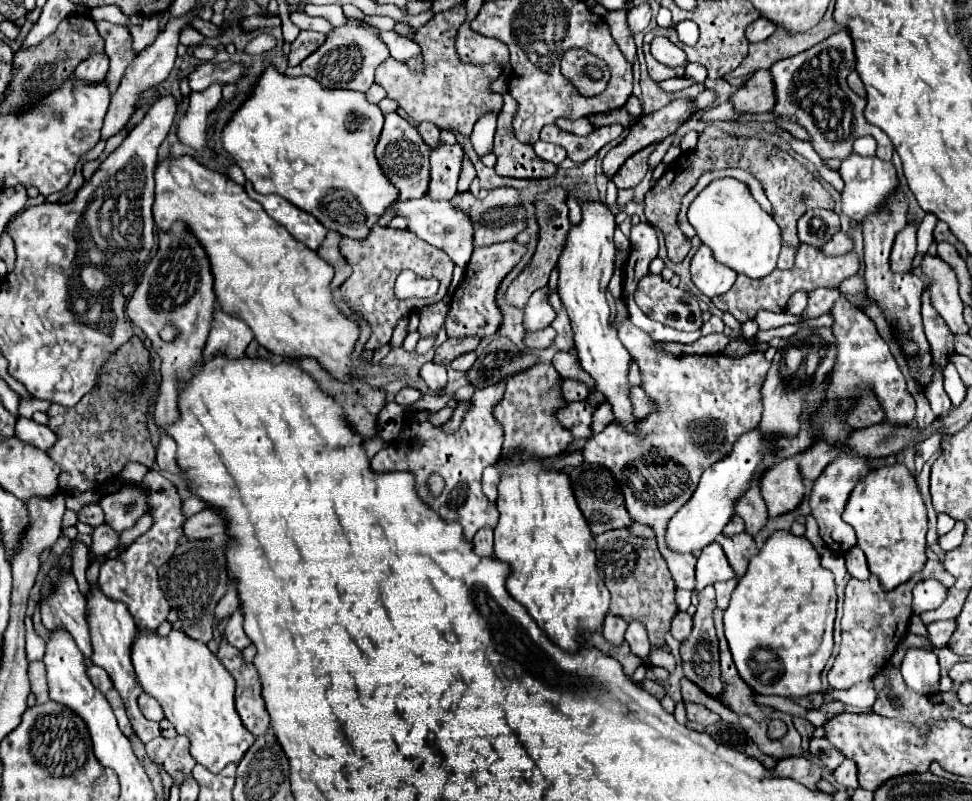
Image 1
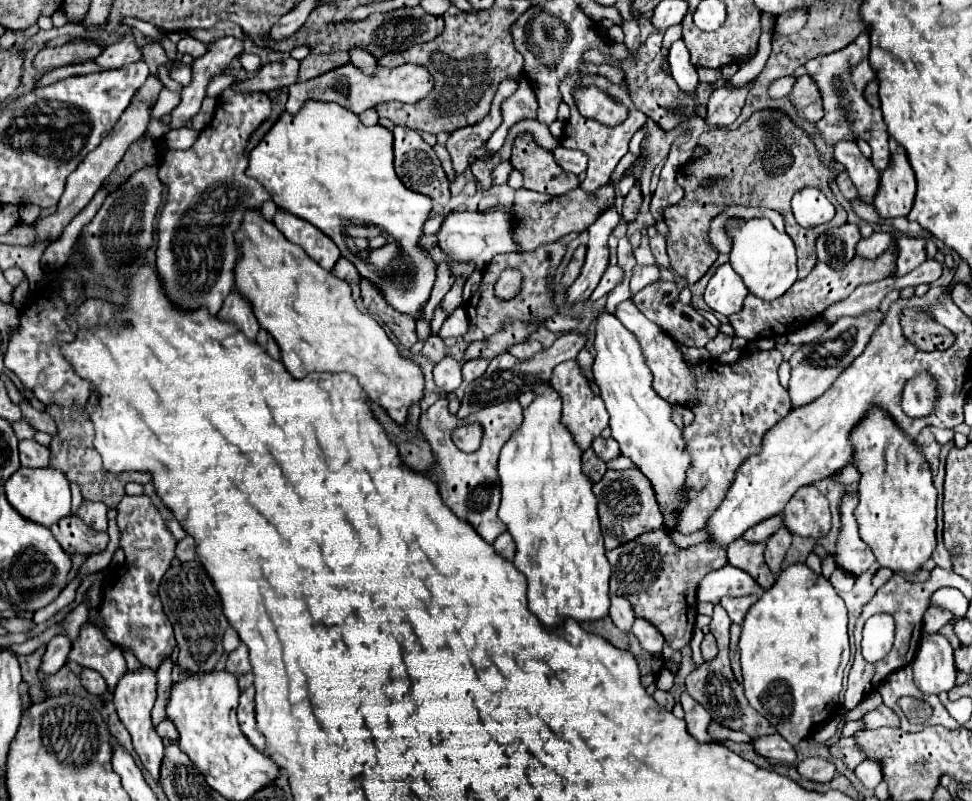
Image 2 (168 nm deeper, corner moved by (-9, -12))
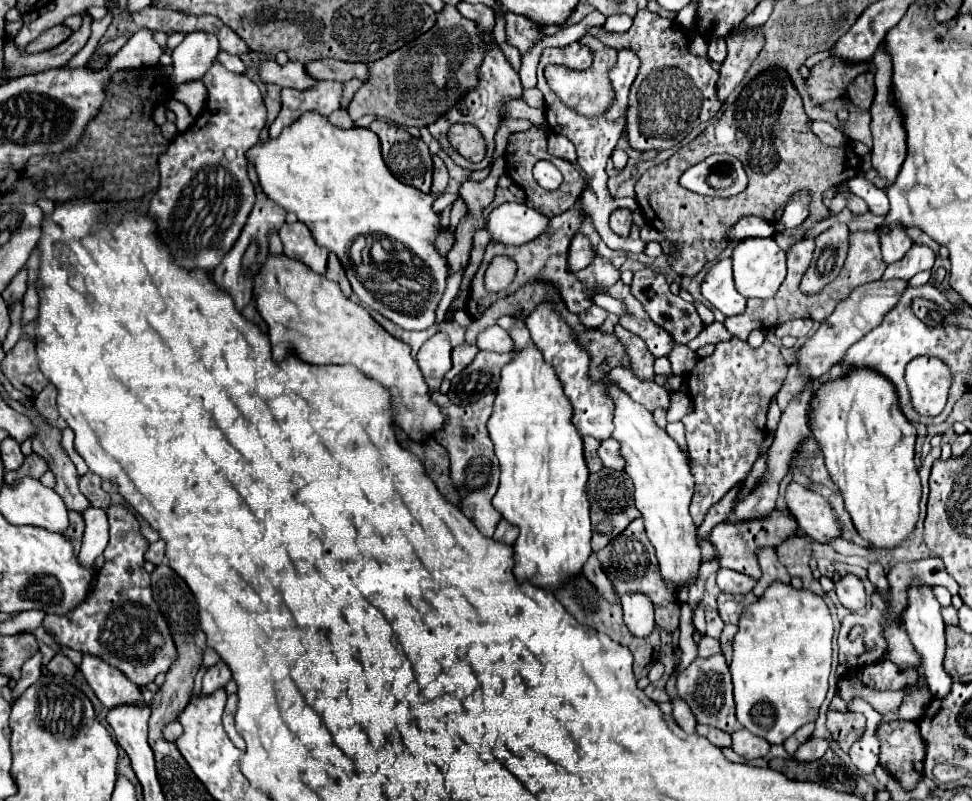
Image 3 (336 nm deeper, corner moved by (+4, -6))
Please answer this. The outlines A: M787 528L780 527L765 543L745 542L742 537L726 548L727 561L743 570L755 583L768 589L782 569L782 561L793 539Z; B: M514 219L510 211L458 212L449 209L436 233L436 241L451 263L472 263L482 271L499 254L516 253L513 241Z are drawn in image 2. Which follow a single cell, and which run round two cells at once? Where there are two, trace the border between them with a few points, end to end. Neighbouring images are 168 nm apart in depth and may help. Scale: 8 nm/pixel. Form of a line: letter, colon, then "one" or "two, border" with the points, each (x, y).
A: two, border (764, 543), (764, 561), (775, 575)
B: one

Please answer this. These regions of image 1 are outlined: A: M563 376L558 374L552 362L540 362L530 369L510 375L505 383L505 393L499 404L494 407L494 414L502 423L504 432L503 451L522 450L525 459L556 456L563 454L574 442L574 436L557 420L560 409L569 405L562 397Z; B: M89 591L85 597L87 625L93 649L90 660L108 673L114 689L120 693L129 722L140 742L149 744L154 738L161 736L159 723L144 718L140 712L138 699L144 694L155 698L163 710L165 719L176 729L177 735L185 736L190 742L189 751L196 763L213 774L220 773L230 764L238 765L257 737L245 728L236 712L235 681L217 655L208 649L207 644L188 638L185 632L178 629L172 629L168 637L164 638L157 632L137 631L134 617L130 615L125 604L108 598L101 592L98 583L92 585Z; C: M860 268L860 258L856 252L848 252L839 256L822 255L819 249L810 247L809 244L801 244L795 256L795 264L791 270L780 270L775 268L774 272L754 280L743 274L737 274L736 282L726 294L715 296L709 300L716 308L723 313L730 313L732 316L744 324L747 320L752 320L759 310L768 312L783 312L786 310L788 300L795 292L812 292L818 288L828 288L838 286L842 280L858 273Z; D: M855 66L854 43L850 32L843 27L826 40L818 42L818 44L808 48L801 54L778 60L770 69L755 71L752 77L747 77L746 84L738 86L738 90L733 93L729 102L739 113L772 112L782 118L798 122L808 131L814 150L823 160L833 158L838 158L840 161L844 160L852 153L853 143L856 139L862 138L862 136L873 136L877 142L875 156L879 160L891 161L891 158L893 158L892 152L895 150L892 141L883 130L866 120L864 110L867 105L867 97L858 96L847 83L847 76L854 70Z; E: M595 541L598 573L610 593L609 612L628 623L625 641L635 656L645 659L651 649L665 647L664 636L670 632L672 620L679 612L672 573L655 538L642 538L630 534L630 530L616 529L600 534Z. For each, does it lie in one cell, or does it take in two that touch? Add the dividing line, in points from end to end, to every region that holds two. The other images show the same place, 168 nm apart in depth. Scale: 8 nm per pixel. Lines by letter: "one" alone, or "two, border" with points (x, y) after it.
A: one
B: two, border (137, 631), (136, 637), (130, 646), (130, 658), (135, 676), (144, 693)
C: one
D: two, border (769, 69), (770, 78), (774, 86), (775, 102), (773, 112)
E: two, border (628, 623), (636, 619), (644, 626), (651, 648)

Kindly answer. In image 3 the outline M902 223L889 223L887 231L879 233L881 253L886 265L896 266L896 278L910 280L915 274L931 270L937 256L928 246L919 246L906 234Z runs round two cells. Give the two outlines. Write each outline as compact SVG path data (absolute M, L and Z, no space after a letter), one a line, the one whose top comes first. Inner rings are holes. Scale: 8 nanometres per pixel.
M894 221L889 223L887 231L879 233L881 253L886 265L902 260L912 248L914 242L908 237L906 230L902 223Z
M913 243L912 248L902 257L902 260L889 265L896 266L897 279L908 281L919 272L931 270L936 258L937 256L928 246L919 246L917 243Z

